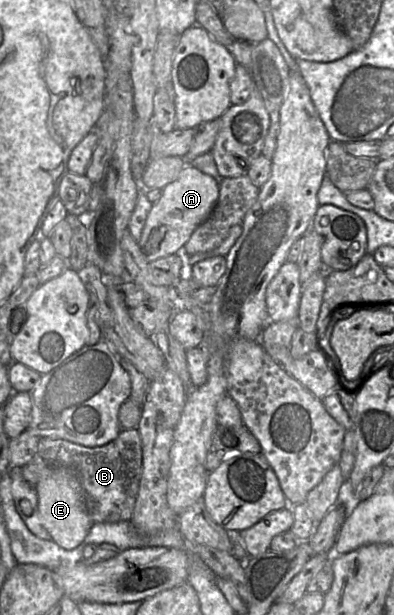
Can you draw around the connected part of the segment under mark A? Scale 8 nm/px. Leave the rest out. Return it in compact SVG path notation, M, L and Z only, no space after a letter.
M187 164L180 172L176 180L162 189L160 199L153 203L147 216L138 246L148 262L159 258L181 253L184 245L189 240L194 230L202 224L213 212L219 196L219 181L214 177L201 172L197 168Z

